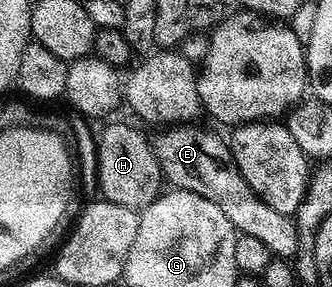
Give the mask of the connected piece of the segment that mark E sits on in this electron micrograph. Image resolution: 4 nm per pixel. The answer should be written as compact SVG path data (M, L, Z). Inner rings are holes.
M180 125L166 129L159 139L153 140L154 152L160 161L165 182L179 191L200 193L200 197L208 197L212 205L217 205L224 212L224 217L232 221L235 231L257 237L268 245L271 256L293 260L300 247L300 233L294 224L293 215L276 213L272 205L264 205L256 193L244 181L240 169L230 152L229 142L199 125Z

